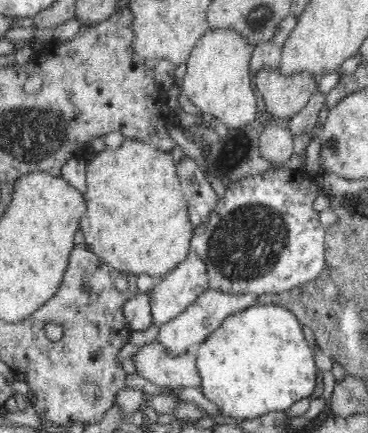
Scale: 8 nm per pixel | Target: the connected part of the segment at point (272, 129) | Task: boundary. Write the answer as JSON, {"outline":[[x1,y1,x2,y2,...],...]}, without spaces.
{"outline":[[284,123,267,125,258,139,261,157,266,159,272,168,282,169,283,163,287,163,294,153,293,137]]}

